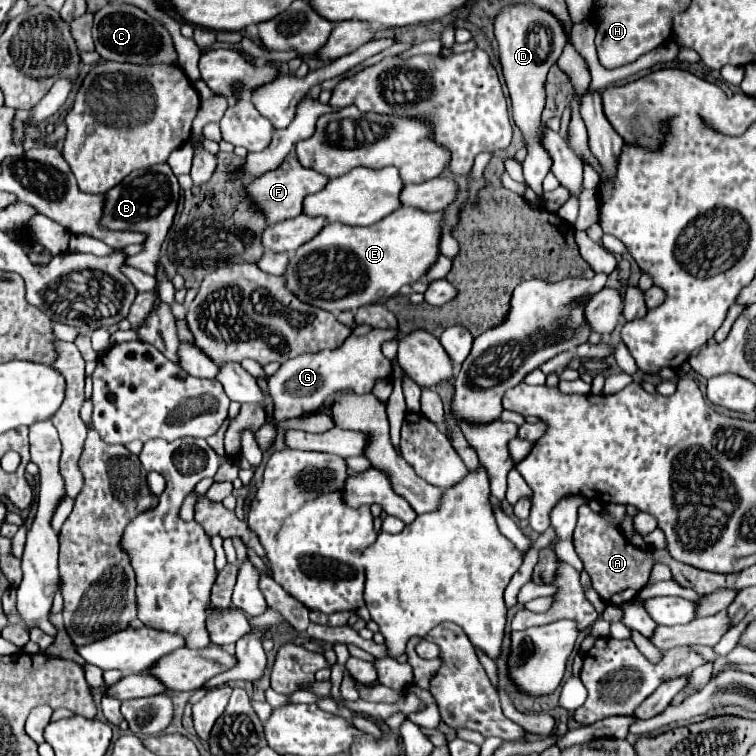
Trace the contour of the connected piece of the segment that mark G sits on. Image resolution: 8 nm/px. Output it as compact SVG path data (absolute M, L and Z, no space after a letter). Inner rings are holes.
M375 328L367 336L349 336L341 348L337 350L323 350L321 354L301 354L297 358L291 358L281 364L281 368L269 376L269 396L273 400L273 422L269 422L269 430L265 434L265 426L255 432L259 446L265 450L265 446L277 436L277 422L283 422L287 418L297 418L315 412L321 408L321 404L339 392L355 392L355 394L367 394L373 388L373 382L377 378L389 378L391 376L391 362L381 354L381 344L385 340L391 340L397 330L379 330Z

